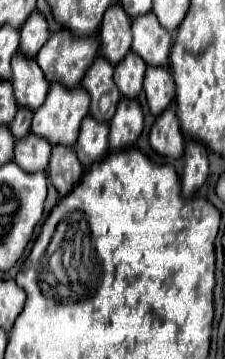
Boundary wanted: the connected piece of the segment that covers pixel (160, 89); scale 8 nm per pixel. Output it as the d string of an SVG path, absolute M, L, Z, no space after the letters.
M148 66L144 76L144 92L150 112L160 116L160 112L164 112L164 108L168 108L176 96L176 86L172 84L170 70L166 66Z

